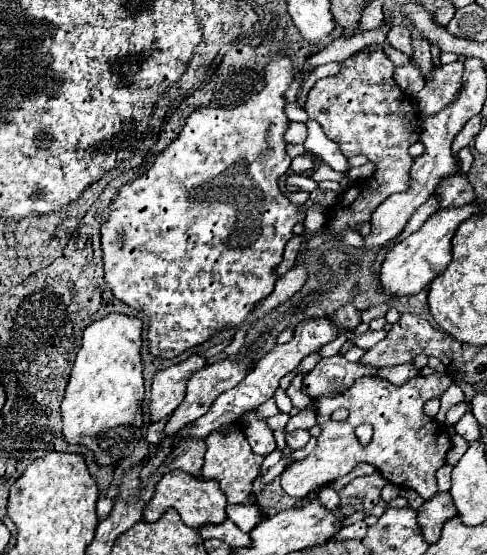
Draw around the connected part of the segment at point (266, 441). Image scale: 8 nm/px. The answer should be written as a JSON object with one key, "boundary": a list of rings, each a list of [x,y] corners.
{"boundary":[[[250,411],[250,413],[242,415],[240,423],[242,423],[242,429],[248,435],[248,443],[256,455],[266,457],[276,449],[276,441],[272,437],[272,431],[266,425],[266,419],[258,419],[256,413]]]}

